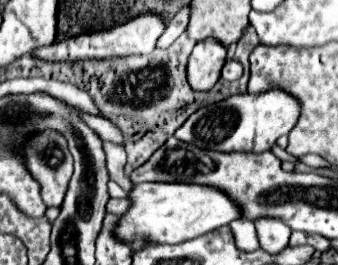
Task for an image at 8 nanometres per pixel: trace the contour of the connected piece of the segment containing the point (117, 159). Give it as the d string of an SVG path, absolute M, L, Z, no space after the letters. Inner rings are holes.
M103 141L103 149L106 153L106 162L108 162L108 172L110 178L114 182L118 182L126 192L130 192L134 188L134 184L130 182L130 178L124 174L124 164L126 164L126 150L122 146L110 144Z

